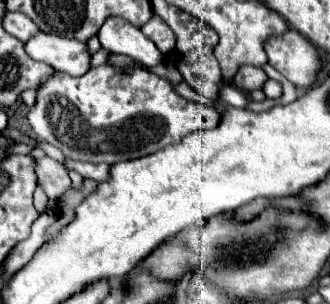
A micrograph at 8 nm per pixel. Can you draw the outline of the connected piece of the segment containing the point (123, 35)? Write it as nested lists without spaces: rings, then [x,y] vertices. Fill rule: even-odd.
[[[108,18],[98,32],[98,40],[108,52],[126,54],[148,68],[164,62],[164,56],[156,50],[154,42],[148,40],[140,28],[122,18]]]

